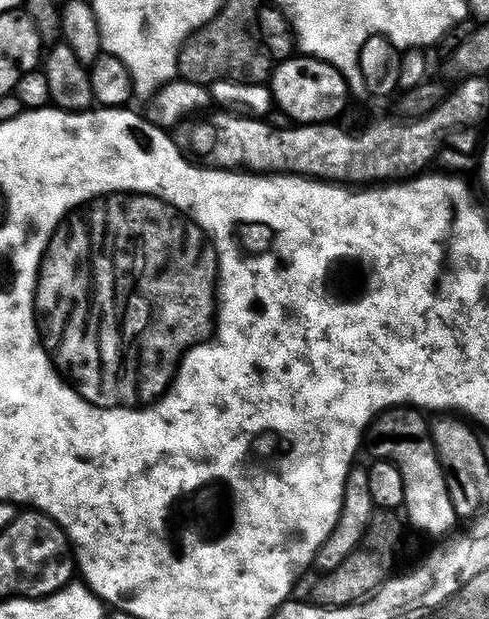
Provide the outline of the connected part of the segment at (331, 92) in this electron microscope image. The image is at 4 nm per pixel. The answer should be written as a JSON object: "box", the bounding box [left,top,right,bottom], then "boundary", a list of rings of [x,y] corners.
{"box":[269,55,353,125],"boundary":[[[294,55],[287,61],[278,62],[274,66],[269,84],[278,112],[283,112],[291,120],[288,122],[295,125],[326,125],[338,122],[339,116],[347,109],[347,100],[353,97],[353,90],[347,86],[347,80],[341,75],[341,71],[316,57]]]}

